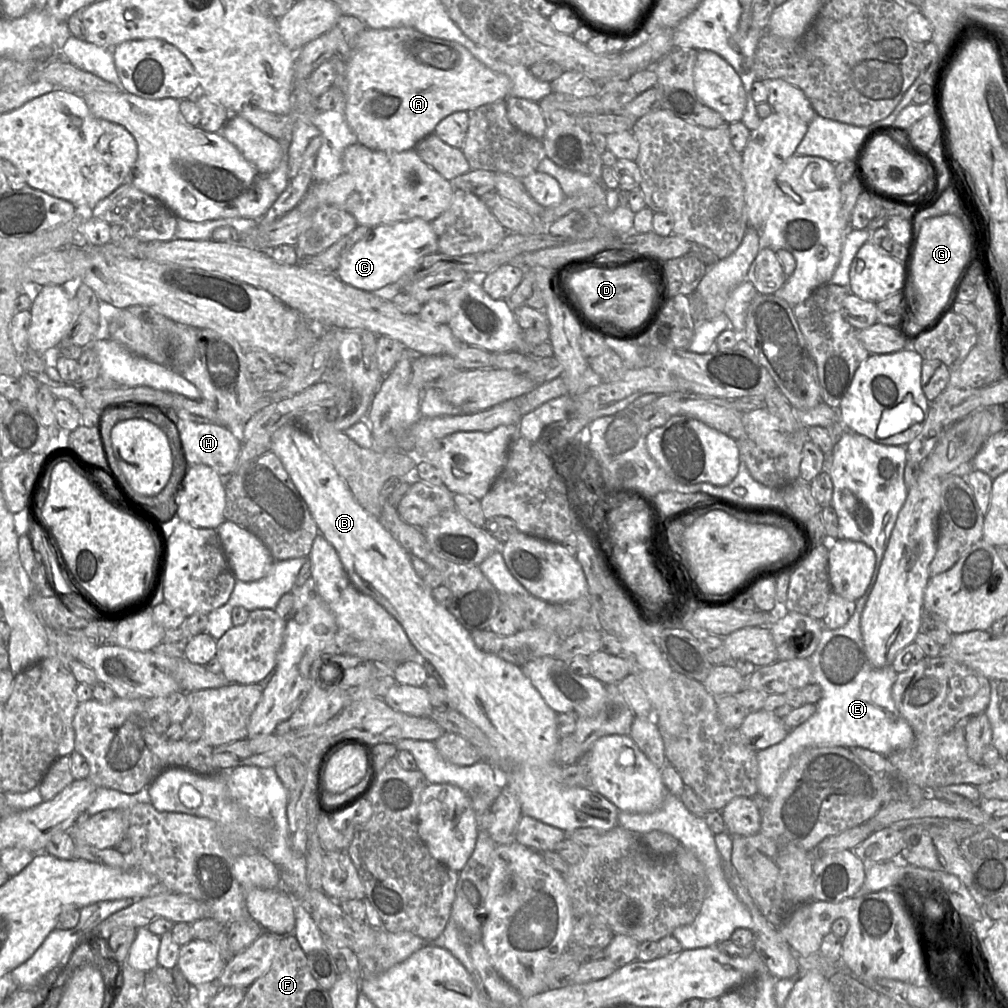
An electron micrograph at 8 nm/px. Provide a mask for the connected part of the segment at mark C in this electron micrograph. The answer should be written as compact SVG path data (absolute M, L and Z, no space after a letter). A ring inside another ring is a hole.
M412 219L378 225L371 228L341 258L335 274L347 285L366 292L373 292L397 282L402 276L415 268L425 256L437 252L437 237L432 229L431 222Z

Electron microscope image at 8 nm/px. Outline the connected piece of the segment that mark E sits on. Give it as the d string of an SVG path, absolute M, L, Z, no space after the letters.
M880 566L874 567L869 586L862 597L856 601L856 607L849 621L841 628L830 630L823 627L821 640L814 653L809 657L813 674L813 682L823 691L822 698L816 703L815 713L804 723L789 731L779 743L764 750L757 751L759 775L757 780L758 792L769 798L774 793L783 774L791 765L794 757L802 750L811 747L861 747L883 756L904 751L912 747L915 733L906 719L898 711L892 697L892 686L897 673L892 665L875 668L867 659L865 646L860 629L860 619L868 597L876 583Z

